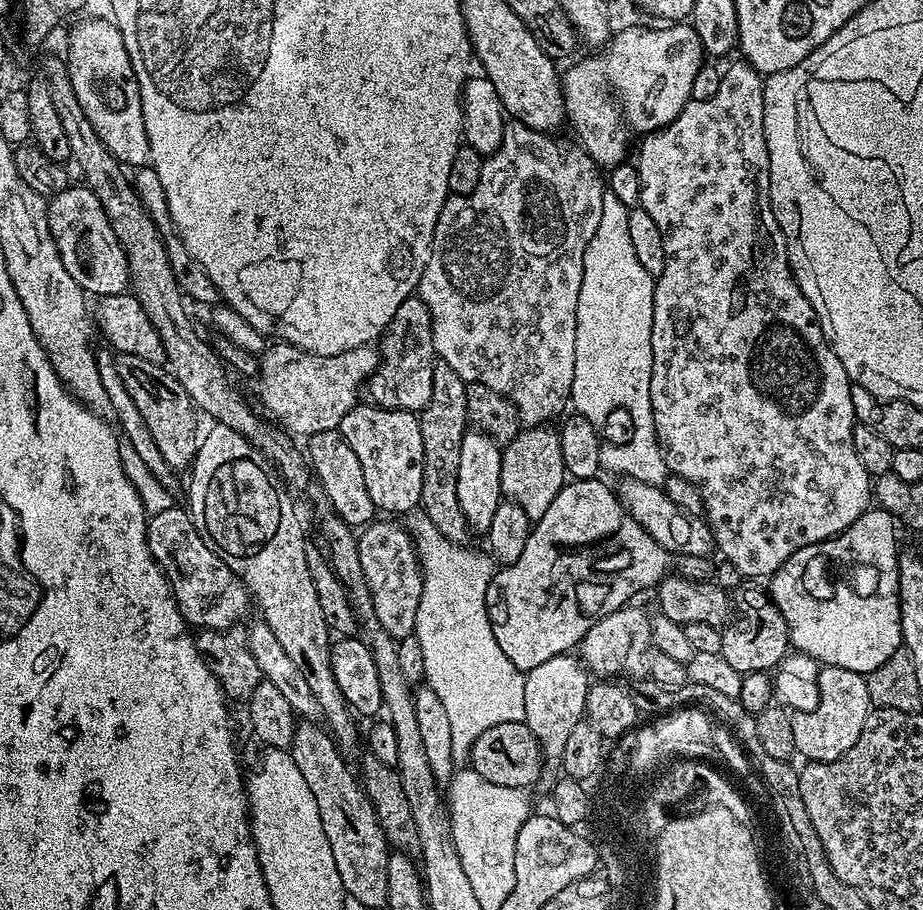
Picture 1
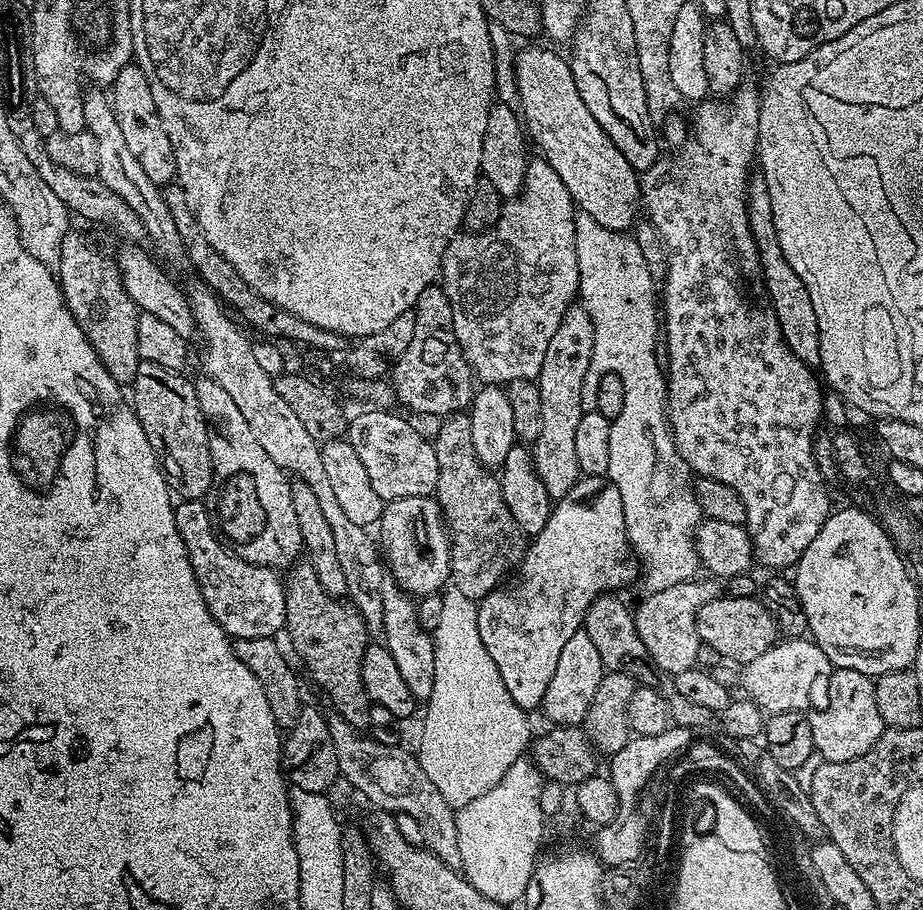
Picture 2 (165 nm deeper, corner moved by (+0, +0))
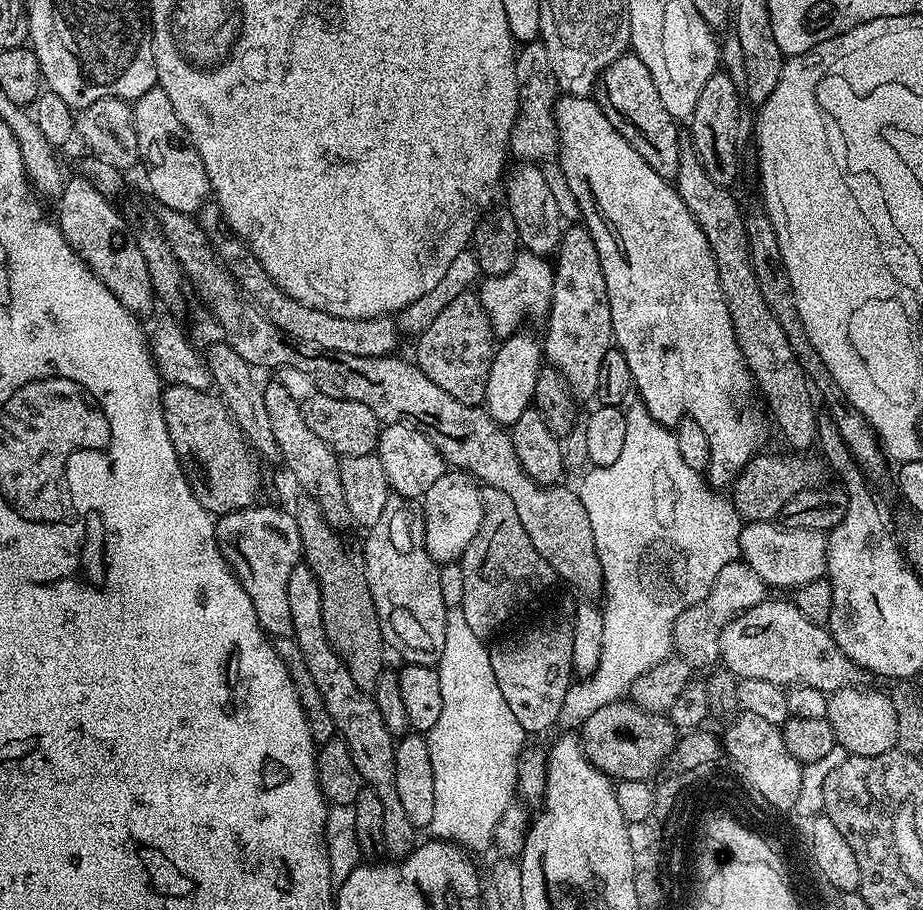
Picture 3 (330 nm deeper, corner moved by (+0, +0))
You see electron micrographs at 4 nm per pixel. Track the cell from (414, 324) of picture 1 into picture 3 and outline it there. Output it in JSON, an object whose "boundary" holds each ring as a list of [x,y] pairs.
{"boundary":[[[475,291],[458,294],[458,298],[454,298],[454,302],[450,302],[450,306],[446,306],[446,310],[442,310],[434,322],[430,322],[428,329],[420,333],[415,344],[414,362],[426,374],[426,378],[434,382],[434,386],[442,386],[442,390],[446,390],[450,398],[458,398],[458,402],[483,405],[486,378],[492,365],[494,333],[490,318]]]}

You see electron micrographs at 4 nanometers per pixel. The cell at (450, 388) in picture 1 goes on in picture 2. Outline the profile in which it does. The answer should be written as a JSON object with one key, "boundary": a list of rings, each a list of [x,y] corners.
{"boundary":[[[454,412],[450,416],[443,417],[439,424],[440,429],[432,440],[434,454],[438,454],[438,486],[434,495],[440,504],[440,512],[444,516],[444,522],[448,526],[448,535],[452,541],[450,584],[451,587],[462,590],[466,598],[478,602],[483,596],[505,583],[509,573],[519,569],[520,562],[524,559],[524,549],[528,547],[530,540],[520,529],[518,522],[514,522],[510,514],[510,506],[506,506],[502,498],[499,479],[483,464],[480,464],[478,454],[474,454],[468,412]]]}

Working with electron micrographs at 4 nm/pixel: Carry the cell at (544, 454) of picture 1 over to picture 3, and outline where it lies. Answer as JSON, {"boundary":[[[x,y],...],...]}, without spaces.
{"boundary":[[[576,222],[571,226],[565,227],[560,234],[560,246],[554,253],[554,271],[552,274],[552,307],[546,313],[546,321],[548,320],[548,329],[545,330],[544,336],[542,335],[542,356],[551,367],[555,368],[564,381],[568,383],[568,389],[572,392],[573,397],[577,401],[593,399],[598,390],[598,370],[602,367],[602,358],[606,358],[609,348],[613,347],[614,341],[612,338],[612,323],[610,322],[610,302],[606,294],[606,278],[604,271],[600,265],[598,258],[598,246],[594,246],[594,238],[589,234],[588,229],[584,227],[583,223]]]}

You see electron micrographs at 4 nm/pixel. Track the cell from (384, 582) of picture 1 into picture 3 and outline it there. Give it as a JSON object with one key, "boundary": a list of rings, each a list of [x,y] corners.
{"boundary":[[[446,470],[422,497],[424,514],[425,548],[433,560],[441,565],[459,561],[466,546],[474,542],[474,534],[482,526],[484,507],[476,477],[468,472]]]}

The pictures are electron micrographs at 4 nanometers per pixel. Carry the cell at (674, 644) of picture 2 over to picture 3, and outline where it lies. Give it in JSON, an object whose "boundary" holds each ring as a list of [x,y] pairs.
{"boundary":[[[740,558],[730,562],[720,571],[710,594],[706,594],[703,604],[695,604],[686,609],[676,620],[672,631],[674,648],[693,669],[700,670],[707,664],[715,665],[720,659],[720,635],[735,616],[758,606],[766,598],[763,579]]]}

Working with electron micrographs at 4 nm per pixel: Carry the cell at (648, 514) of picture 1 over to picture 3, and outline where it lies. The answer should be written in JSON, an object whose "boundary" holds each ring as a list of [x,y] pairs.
{"boundary":[[[754,520],[740,529],[740,556],[767,587],[797,588],[827,573],[828,542],[819,528],[785,528],[779,522]]]}

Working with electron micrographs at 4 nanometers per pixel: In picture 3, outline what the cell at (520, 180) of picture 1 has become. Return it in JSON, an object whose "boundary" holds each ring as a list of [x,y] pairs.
{"boundary":[[[527,250],[517,255],[515,262],[501,276],[490,276],[481,279],[478,284],[478,295],[486,314],[490,318],[490,326],[497,337],[512,336],[515,332],[521,331],[523,322],[527,316],[543,317],[548,309],[552,307],[552,274],[554,268],[543,256],[536,256]]]}

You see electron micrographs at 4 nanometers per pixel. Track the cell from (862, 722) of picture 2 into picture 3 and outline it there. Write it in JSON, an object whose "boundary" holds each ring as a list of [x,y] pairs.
{"boundary":[[[865,686],[840,688],[828,696],[827,719],[836,735],[836,743],[854,756],[886,754],[897,747],[898,717],[894,714],[891,695],[874,692]]]}

